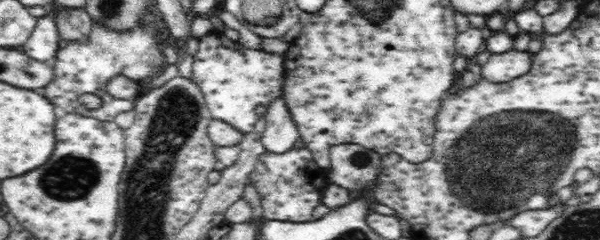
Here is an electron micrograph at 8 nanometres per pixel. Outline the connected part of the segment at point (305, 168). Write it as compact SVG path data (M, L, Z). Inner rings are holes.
M296 147L286 153L264 151L256 159L256 169L248 175L258 189L263 207L263 220L283 222L307 222L312 219L312 209L322 204L326 177L314 161L312 152L306 147Z

